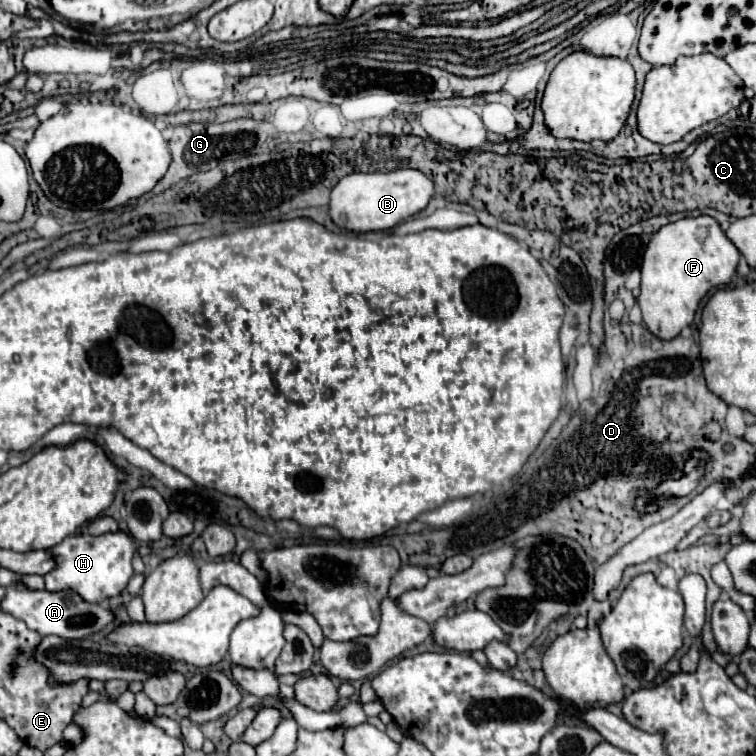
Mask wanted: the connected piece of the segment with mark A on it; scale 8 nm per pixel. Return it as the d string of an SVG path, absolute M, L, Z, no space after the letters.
M7 587L7 593L1 601L1 609L11 613L17 619L23 619L27 627L45 635L57 635L61 639L85 639L103 631L109 623L115 621L115 613L105 603L87 603L75 591L19 591L15 587Z

